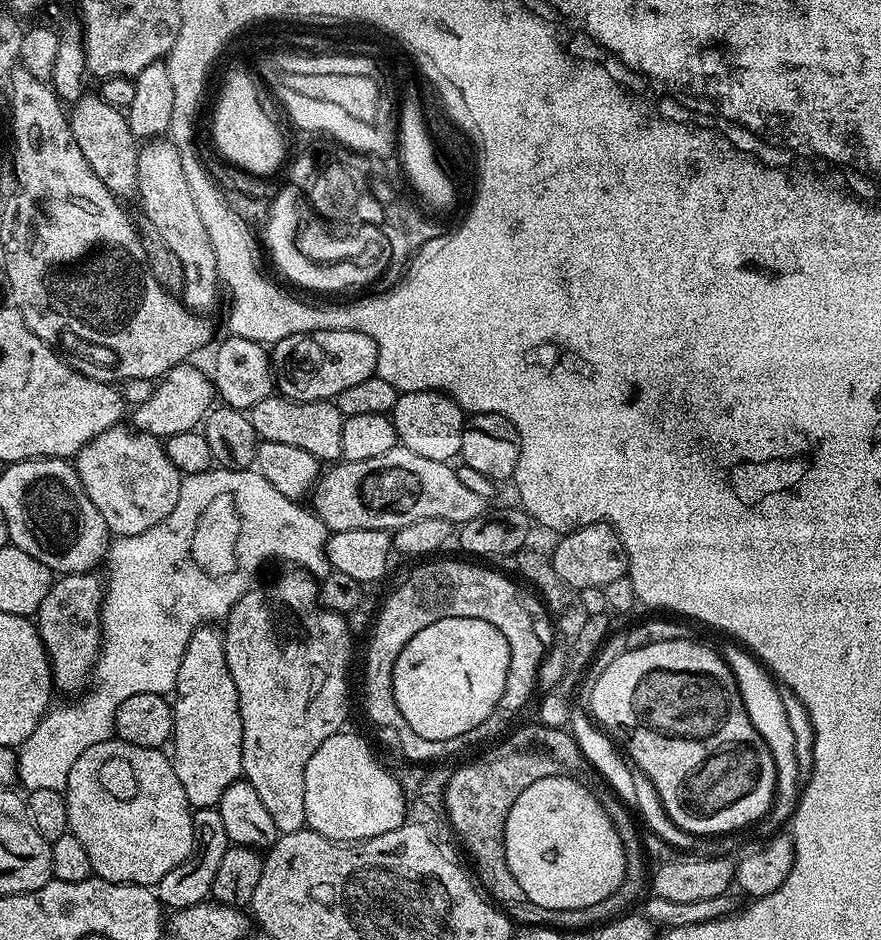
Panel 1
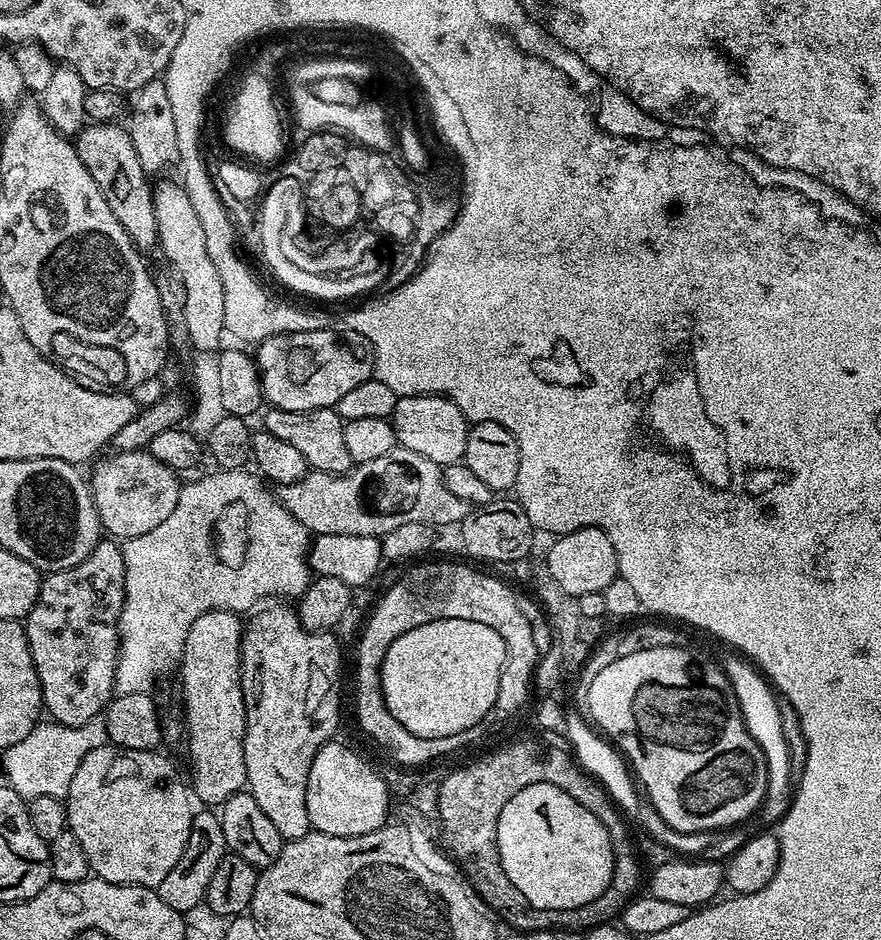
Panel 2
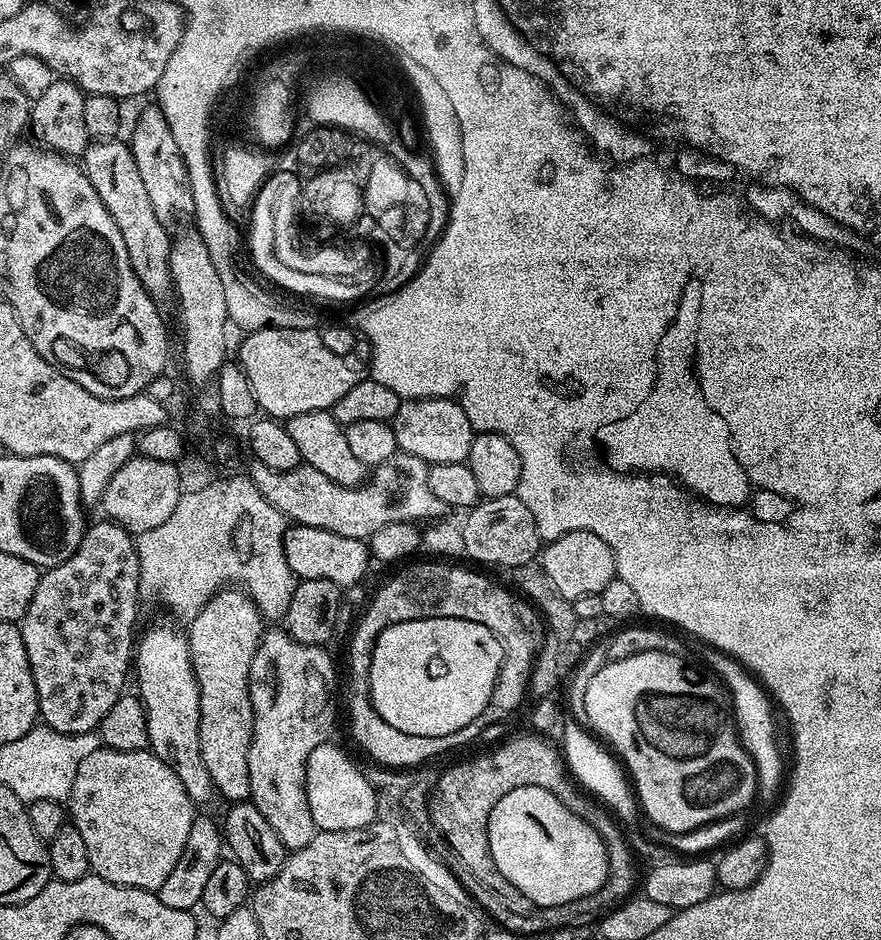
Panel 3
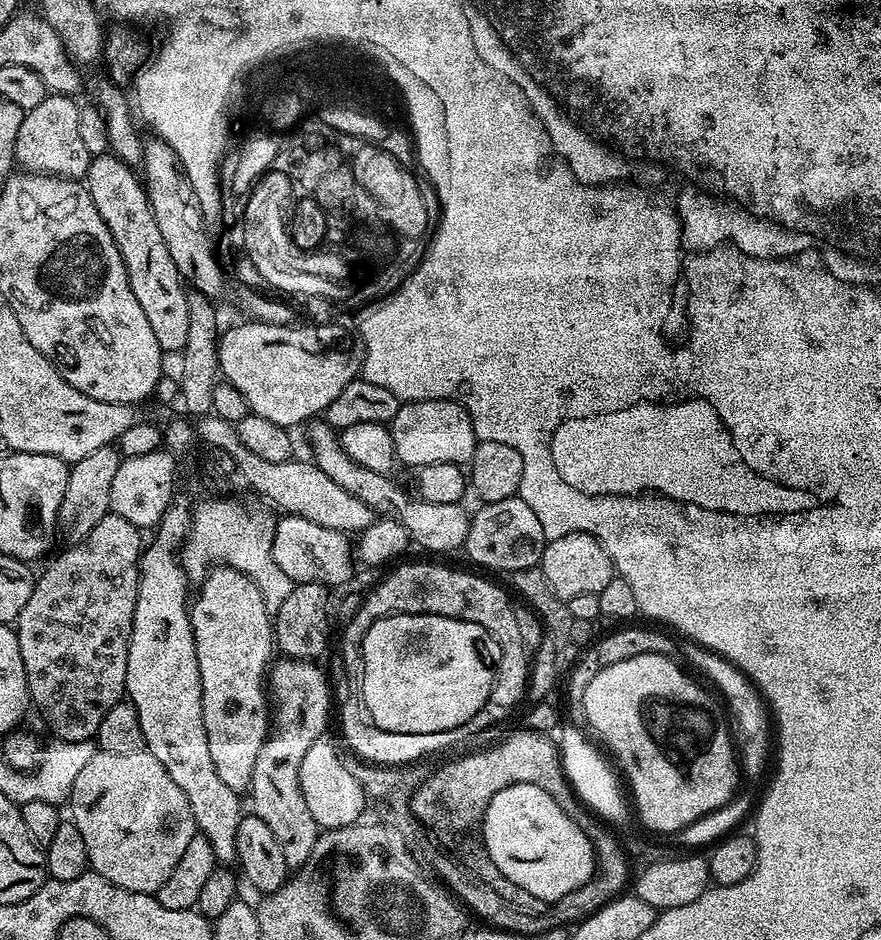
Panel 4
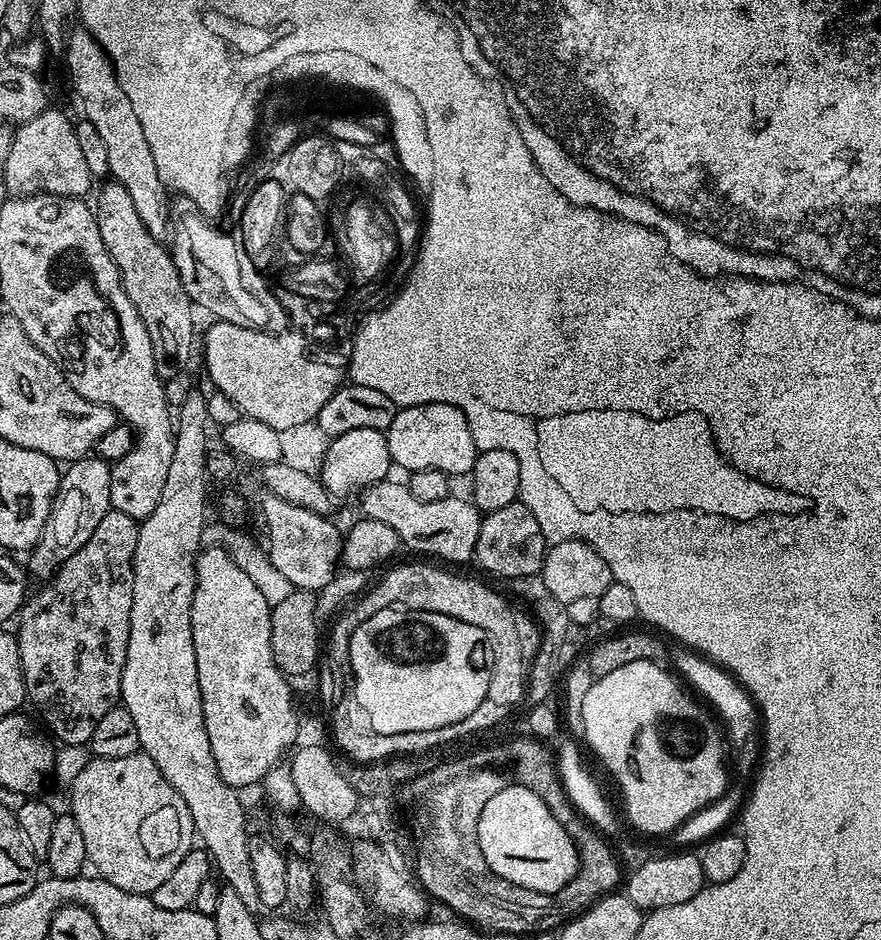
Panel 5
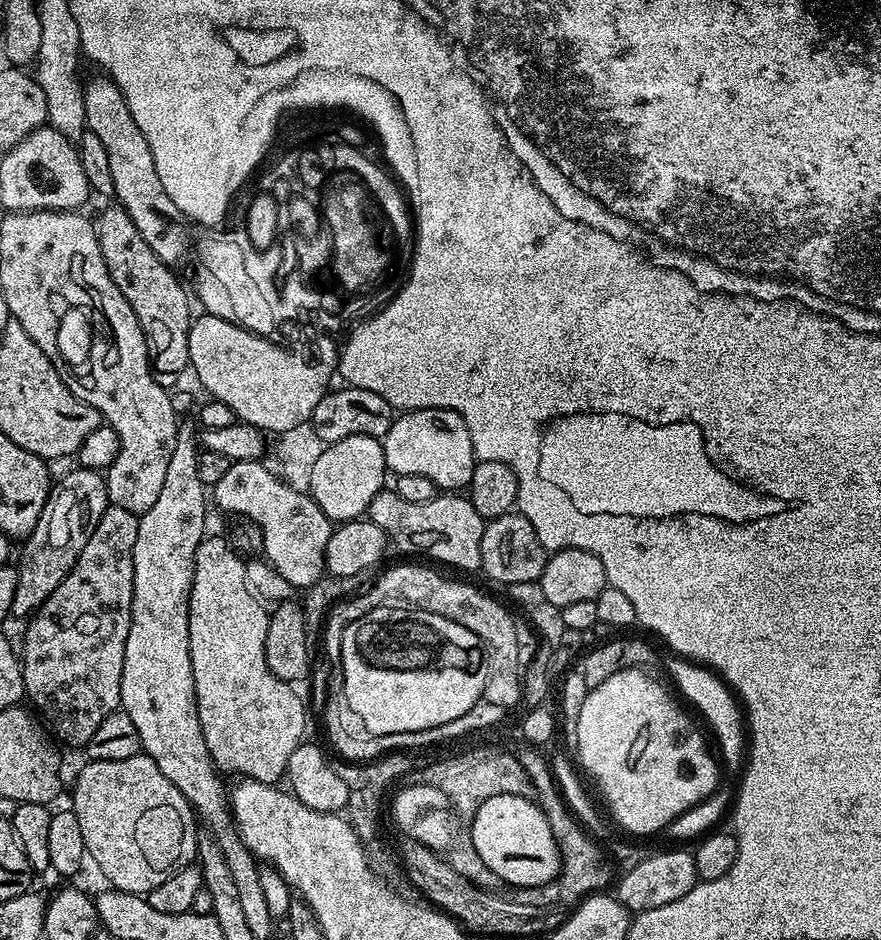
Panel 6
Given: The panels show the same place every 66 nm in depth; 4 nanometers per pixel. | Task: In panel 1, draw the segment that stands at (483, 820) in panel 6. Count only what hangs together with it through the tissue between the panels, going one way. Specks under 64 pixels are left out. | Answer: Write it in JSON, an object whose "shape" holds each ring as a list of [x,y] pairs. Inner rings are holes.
{"shape":[[[574,775],[543,778],[539,783],[526,786],[509,810],[504,838],[505,862],[529,904],[537,904],[546,910],[573,912],[601,904],[603,900],[612,900],[619,888],[621,891],[628,865],[622,838],[618,838],[618,830],[614,830],[614,822],[610,822],[599,795],[584,784],[587,783]]]}

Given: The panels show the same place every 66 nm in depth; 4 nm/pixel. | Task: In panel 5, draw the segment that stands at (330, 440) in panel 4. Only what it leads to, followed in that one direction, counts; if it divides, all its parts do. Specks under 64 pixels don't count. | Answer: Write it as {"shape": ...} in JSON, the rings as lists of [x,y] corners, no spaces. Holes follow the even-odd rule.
{"shape":[[[395,478],[379,480],[363,489],[359,496],[360,508],[364,511],[361,513],[367,519],[391,526],[405,549],[425,552],[428,555],[425,557],[435,558],[452,566],[460,566],[456,564],[464,564],[475,557],[482,513],[471,499],[459,500],[456,494],[449,494],[442,502],[418,502],[418,498],[410,494],[407,483],[400,481],[399,484]]]}

